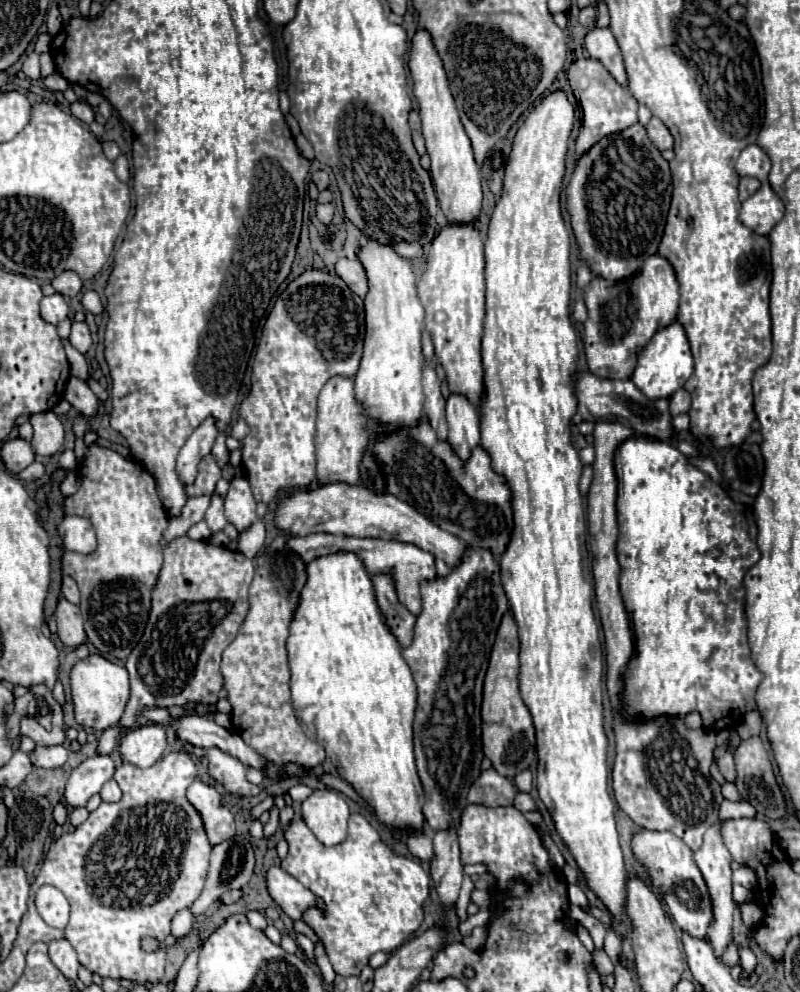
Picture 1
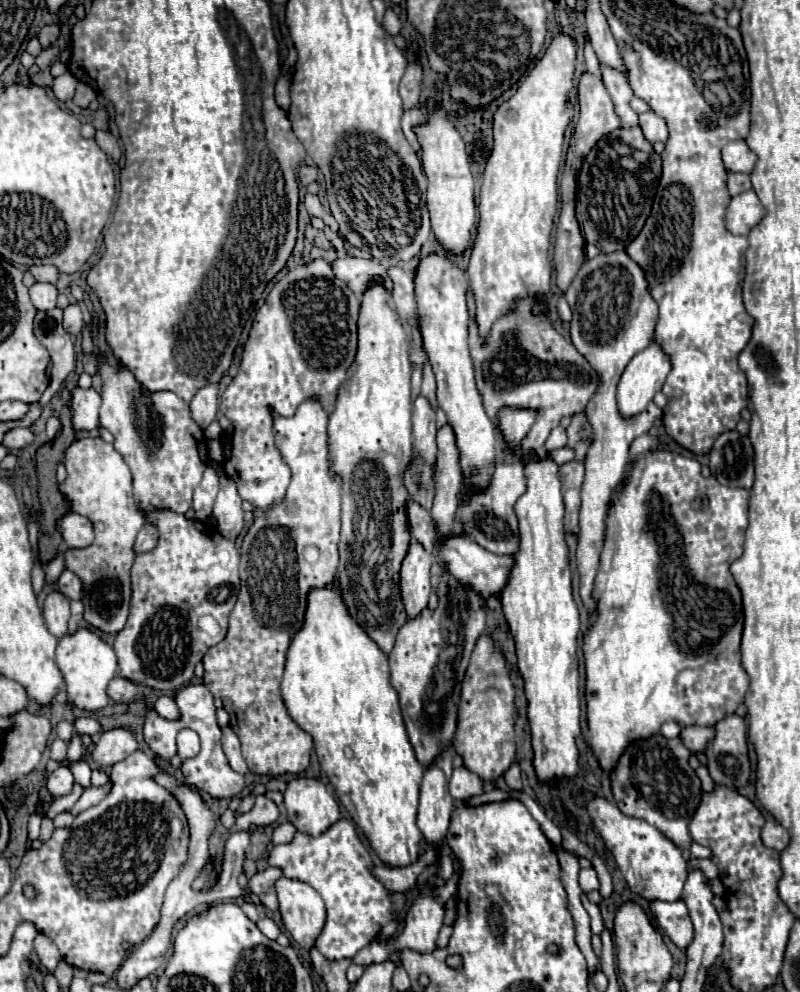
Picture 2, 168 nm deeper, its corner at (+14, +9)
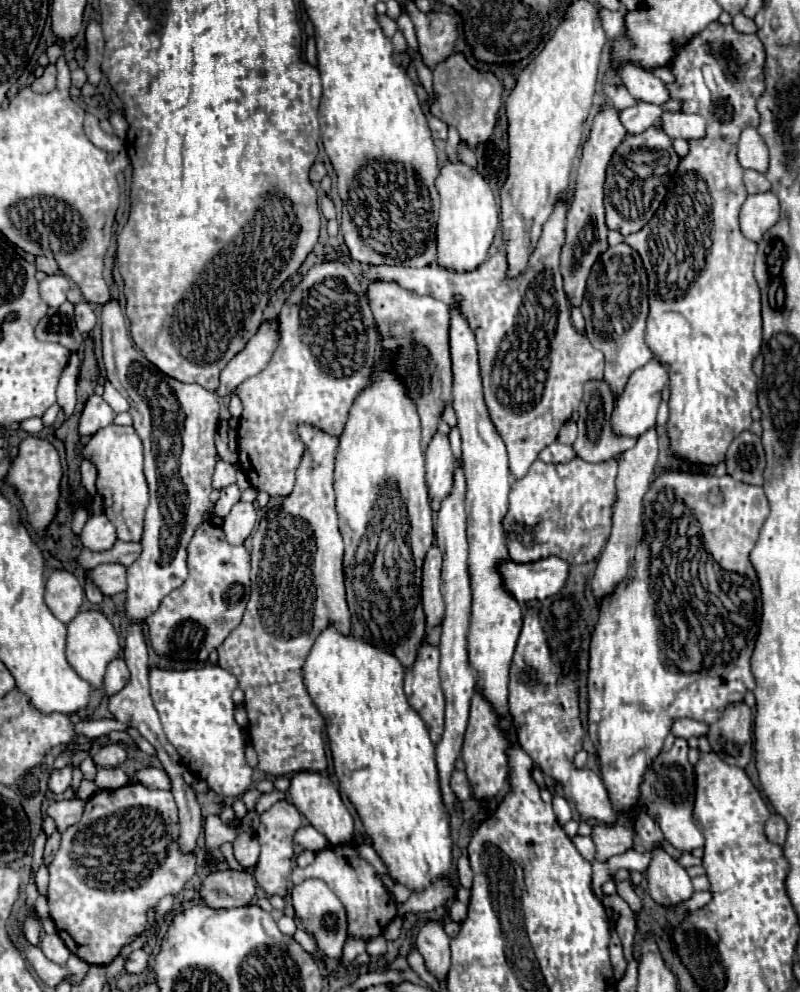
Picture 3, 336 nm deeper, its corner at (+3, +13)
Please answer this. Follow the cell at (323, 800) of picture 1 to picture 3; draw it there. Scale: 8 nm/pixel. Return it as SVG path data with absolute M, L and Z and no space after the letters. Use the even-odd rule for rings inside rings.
M297 772L297 774L293 774L291 786L289 786L289 796L291 796L291 802L299 808L299 812L311 822L311 826L327 836L331 846L347 844L355 838L353 818L347 812L339 790L331 784L331 780L325 774L319 774L319 772Z

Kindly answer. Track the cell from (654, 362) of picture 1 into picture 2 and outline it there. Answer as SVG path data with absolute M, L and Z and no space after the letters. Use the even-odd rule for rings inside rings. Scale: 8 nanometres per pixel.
M650 342L638 352L622 372L618 384L616 400L620 412L624 416L640 414L652 402L654 394L662 390L670 368L670 358L660 344Z

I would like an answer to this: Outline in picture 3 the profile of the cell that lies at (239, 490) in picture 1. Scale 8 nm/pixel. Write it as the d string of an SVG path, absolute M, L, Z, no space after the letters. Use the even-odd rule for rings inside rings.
M237 502L223 522L223 532L227 536L227 542L233 546L243 544L245 538L253 532L255 522L257 522L257 512L253 504Z

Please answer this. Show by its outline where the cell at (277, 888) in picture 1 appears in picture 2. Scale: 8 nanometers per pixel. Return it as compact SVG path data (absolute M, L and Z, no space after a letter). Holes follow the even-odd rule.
M280 876L274 888L278 892L284 928L302 948L310 950L326 922L326 908L320 894L306 882L286 876Z

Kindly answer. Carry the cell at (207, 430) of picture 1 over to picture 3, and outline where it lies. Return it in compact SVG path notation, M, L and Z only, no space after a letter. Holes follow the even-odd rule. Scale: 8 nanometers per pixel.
M277 318L265 320L259 326L259 330L251 336L247 346L225 366L225 370L221 372L221 384L219 384L217 392L221 396L227 396L245 378L259 374L269 364L279 338L281 338L279 320Z

